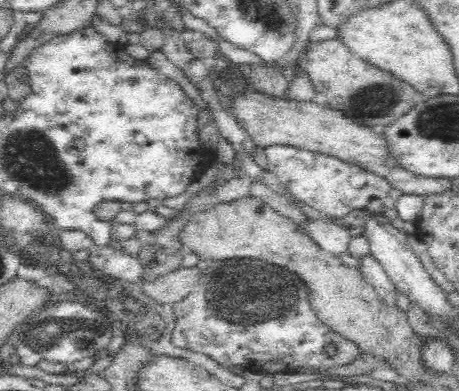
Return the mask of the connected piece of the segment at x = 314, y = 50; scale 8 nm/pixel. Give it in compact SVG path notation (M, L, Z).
M337 38L317 42L309 40L301 65L316 93L322 93L327 98L326 104L343 111L361 126L381 124L379 120L369 118L385 118L387 126L425 99L413 85L351 54Z

